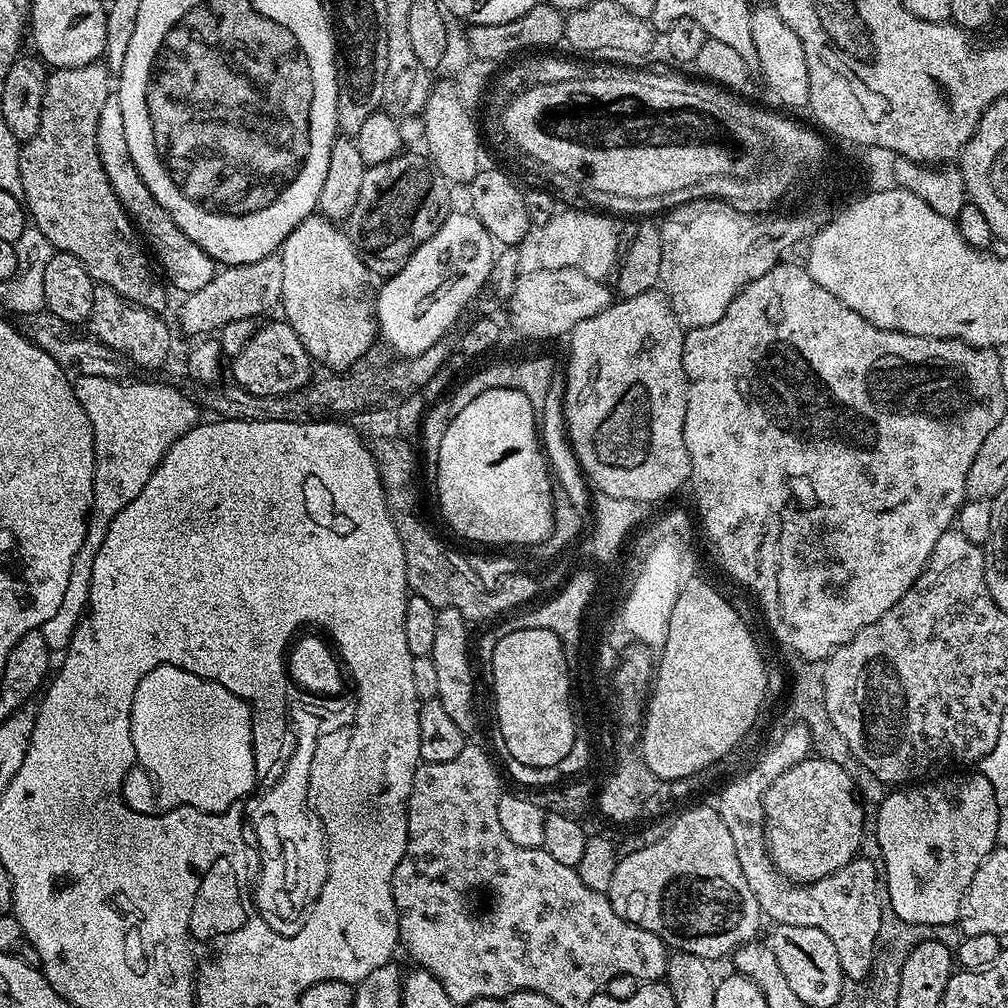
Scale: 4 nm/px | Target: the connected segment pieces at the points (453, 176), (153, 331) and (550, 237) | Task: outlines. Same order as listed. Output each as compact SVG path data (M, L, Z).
M437 79L422 113L424 120L425 153L430 157L433 168L442 173L449 183L467 185L476 177L482 161L478 154L482 138L477 119L463 106L458 88L453 79Z
M96 284L94 306L90 317L91 335L110 346L121 357L133 360L140 368L156 368L168 356L172 348L172 332L163 315L140 308L117 294L105 284Z
M580 210L584 212L559 212L557 211L551 218L550 222L544 224L540 229L540 237L536 240L536 256L540 259L538 262L540 268L549 268L550 270L566 270L569 268L570 270L578 270L582 274L589 276L590 278L594 278L595 280L604 280L605 277L615 269L618 263L618 228L615 228L612 223L614 223L613 217L608 214L601 214L596 210Z

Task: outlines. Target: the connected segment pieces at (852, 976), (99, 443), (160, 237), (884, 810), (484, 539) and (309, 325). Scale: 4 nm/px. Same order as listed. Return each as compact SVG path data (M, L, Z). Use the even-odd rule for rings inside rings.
M794 728L788 732L764 761L744 770L746 772L737 780L729 779L723 785L725 788L720 792L718 811L722 822L726 822L726 830L730 830L742 874L746 874L746 883L750 890L754 890L754 898L758 898L761 913L767 919L769 916L773 925L814 926L814 930L822 930L822 934L826 934L826 938L834 942L834 950L838 954L838 962L845 977L852 982L863 982L872 972L878 930L886 915L885 909L880 909L882 876L877 865L873 861L857 858L826 874L826 878L818 878L809 884L797 884L787 880L773 866L768 844L764 840L764 796L768 793L769 786L790 766L804 760L807 742L807 732L803 728Z
M97 376L75 377L72 392L78 398L82 410L90 418L94 434L94 490L92 491L92 509L88 512L86 538L74 554L74 566L70 570L70 582L66 582L66 595L58 611L38 629L42 638L46 638L48 651L63 654L68 651L72 635L80 621L85 619L88 599L90 598L90 570L94 570L94 554L110 530L110 522L138 494L142 486L150 482L150 474L160 464L166 450L182 436L194 428L200 415L197 403L188 395L166 384L138 382L123 384L123 379L107 380Z
M109 94L106 103L102 105L102 114L98 114L98 158L102 158L102 170L106 170L106 178L110 178L110 186L114 186L114 194L118 194L118 202L142 233L167 283L173 289L176 287L182 292L181 294L196 292L206 286L213 278L214 262L197 244L190 242L190 238L186 238L182 230L178 230L176 223L154 198L154 194L146 190L146 182L142 182L138 174L138 166L134 166L134 158L130 158L130 146L126 146L126 126L122 123L122 106L120 97L116 94Z
M983 771L973 776L956 775L960 774L920 782L915 786L897 787L885 795L874 812L874 831L880 847L882 872L886 877L886 900L892 903L891 915L911 924L955 925L960 919L962 898L966 886L970 886L970 878L974 878L974 870L978 870L982 858L998 844L998 806L992 783Z
M486 390L448 423L438 446L436 496L448 524L460 536L480 544L543 545L552 535L553 477L538 435L538 414L518 390Z
M319 214L307 216L295 230L284 240L278 249L278 255L281 260L281 276L282 276L282 294L279 307L284 310L283 319L294 330L294 334L298 334L298 338L302 342L302 346L312 357L317 365L325 364L328 370L348 370L353 366L359 365L359 360L367 354L372 348L372 343L378 340L378 325L376 323L376 298L374 295L374 277L369 272L368 267L362 262L360 253L356 251L353 237L349 235L343 227L337 226L333 221Z

